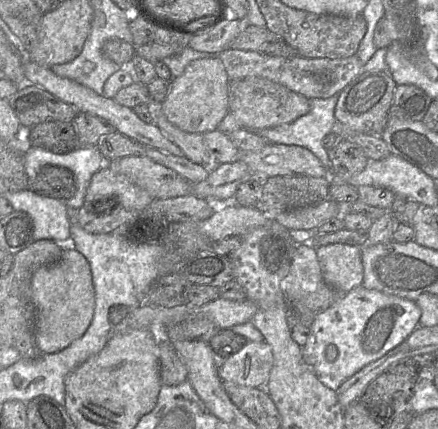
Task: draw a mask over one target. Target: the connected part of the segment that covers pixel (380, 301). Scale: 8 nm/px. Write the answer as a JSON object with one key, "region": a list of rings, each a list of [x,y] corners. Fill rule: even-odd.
{"region":[[[362,285],[346,294],[340,294],[336,301],[324,311],[318,313],[310,324],[310,336],[302,346],[303,360],[313,366],[316,373],[322,375],[320,381],[333,388],[350,378],[364,366],[384,356],[400,345],[418,326],[421,309],[411,300],[371,290]],[[333,344],[338,349],[337,357],[329,361],[325,356],[326,347]]]}

